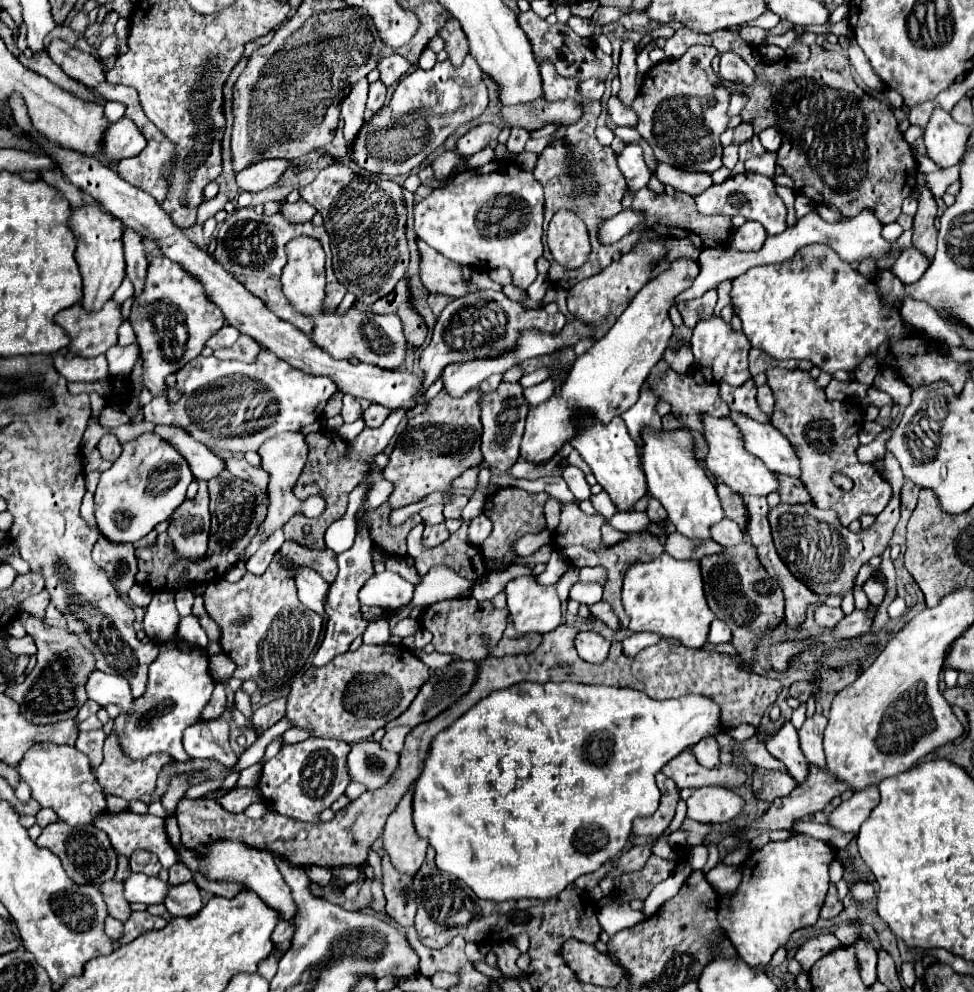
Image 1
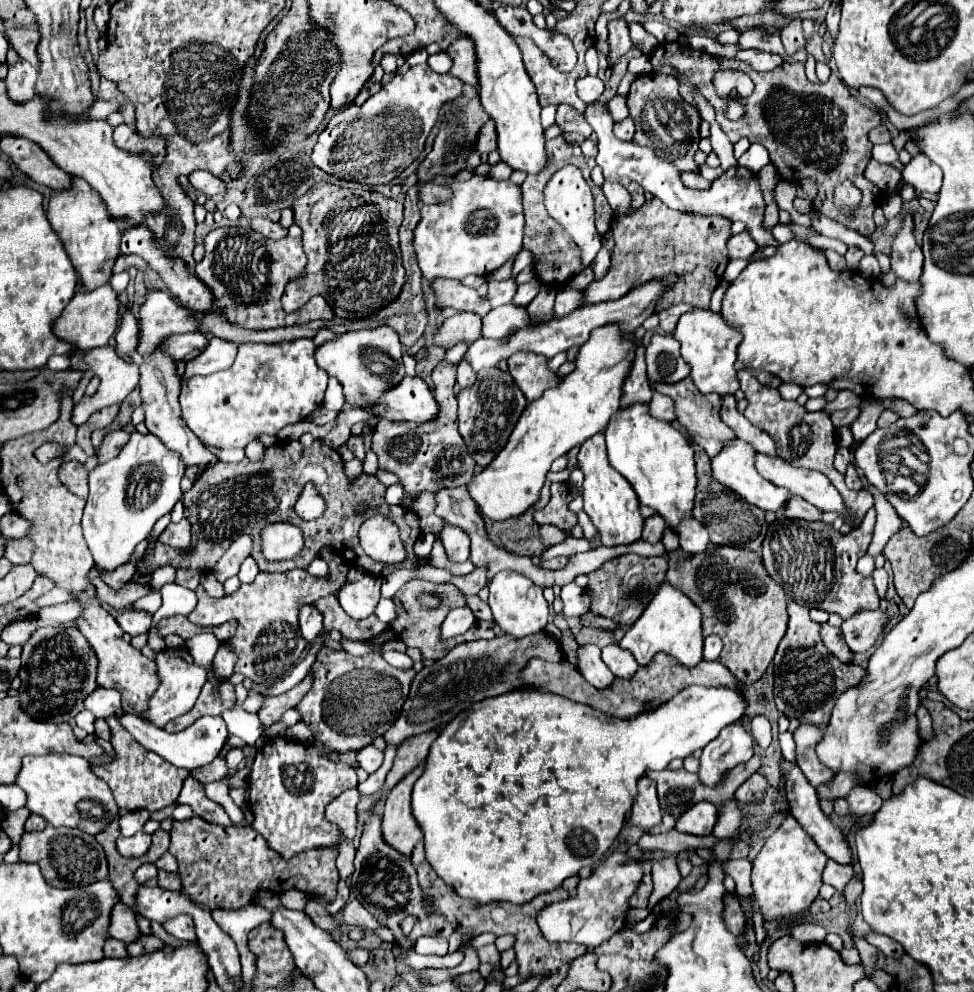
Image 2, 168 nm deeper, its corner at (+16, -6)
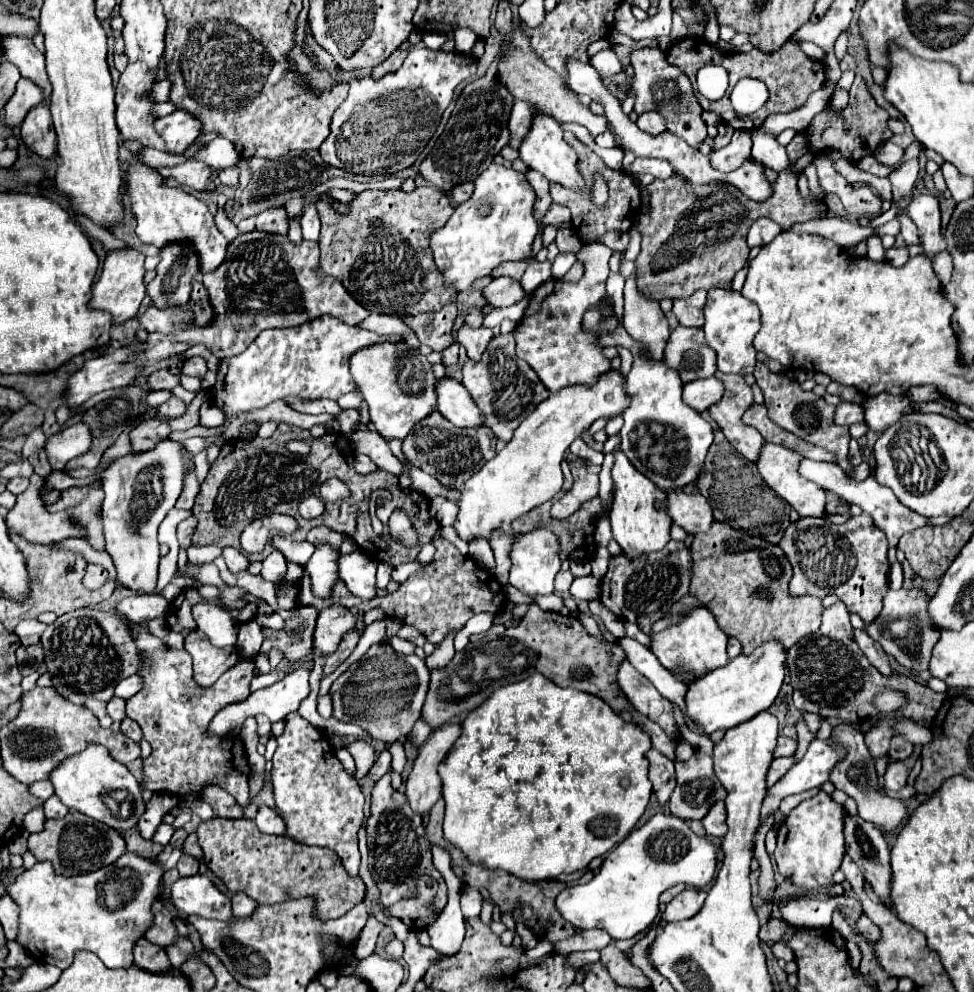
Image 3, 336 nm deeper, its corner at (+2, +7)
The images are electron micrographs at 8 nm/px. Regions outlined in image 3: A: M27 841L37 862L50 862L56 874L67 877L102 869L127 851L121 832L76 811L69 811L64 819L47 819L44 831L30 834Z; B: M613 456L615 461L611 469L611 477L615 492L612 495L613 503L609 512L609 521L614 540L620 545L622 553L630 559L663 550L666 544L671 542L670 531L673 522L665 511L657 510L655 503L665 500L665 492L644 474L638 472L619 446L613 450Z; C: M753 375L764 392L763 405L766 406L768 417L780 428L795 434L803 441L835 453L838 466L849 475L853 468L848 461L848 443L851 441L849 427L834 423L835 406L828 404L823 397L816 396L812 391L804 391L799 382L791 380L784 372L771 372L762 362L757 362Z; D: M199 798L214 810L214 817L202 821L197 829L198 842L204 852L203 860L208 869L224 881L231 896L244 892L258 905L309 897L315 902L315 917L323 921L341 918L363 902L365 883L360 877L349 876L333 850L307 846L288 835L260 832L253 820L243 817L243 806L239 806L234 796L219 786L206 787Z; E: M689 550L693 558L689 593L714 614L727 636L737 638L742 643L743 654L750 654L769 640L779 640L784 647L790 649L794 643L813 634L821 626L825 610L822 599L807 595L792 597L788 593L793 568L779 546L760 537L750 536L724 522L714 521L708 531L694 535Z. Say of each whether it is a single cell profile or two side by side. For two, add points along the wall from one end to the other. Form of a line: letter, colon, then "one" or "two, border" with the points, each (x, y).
A: one
B: one
C: one
D: two, border (214, 817), (228, 819), (243, 817)
E: one

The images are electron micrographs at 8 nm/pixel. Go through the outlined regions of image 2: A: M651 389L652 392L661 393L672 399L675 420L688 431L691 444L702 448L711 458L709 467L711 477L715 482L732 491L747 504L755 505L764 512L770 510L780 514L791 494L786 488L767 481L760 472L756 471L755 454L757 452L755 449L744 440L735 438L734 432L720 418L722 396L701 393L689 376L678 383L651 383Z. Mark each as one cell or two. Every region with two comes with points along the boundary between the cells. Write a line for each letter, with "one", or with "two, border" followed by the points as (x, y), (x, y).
A: two, border (734, 438), (722, 448), (711, 458)

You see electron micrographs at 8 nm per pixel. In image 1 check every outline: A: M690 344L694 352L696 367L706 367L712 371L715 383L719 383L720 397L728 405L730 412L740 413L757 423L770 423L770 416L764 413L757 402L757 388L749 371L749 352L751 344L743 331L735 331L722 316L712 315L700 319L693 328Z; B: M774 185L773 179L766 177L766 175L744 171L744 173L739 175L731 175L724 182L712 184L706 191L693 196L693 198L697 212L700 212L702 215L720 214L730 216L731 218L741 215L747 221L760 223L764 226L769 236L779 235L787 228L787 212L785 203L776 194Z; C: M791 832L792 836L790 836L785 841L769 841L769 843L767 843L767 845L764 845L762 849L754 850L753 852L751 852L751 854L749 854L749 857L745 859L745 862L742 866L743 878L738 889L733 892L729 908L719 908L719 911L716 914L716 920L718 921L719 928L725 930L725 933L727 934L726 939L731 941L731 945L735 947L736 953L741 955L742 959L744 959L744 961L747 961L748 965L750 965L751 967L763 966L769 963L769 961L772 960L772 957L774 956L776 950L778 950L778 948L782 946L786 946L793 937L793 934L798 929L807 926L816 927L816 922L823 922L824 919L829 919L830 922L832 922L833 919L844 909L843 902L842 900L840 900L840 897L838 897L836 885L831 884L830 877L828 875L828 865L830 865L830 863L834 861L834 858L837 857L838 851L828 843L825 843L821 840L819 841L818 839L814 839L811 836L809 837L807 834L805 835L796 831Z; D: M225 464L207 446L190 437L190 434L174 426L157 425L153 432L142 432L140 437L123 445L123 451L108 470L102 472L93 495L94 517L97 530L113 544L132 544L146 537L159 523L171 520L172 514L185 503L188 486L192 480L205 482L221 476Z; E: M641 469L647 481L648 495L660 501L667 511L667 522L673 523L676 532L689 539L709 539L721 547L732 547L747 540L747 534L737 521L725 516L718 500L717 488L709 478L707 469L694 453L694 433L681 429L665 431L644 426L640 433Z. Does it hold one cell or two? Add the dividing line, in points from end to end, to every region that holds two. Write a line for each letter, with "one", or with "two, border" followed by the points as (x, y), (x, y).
A: two, border (751, 378), (738, 385), (719, 384)
B: one
C: two, border (831, 884), (827, 889), (818, 915), (820, 920)
D: two, border (153, 432), (167, 440), (181, 454), (195, 479)
E: two, border (725, 516), (715, 522), (708, 530), (711, 537)

